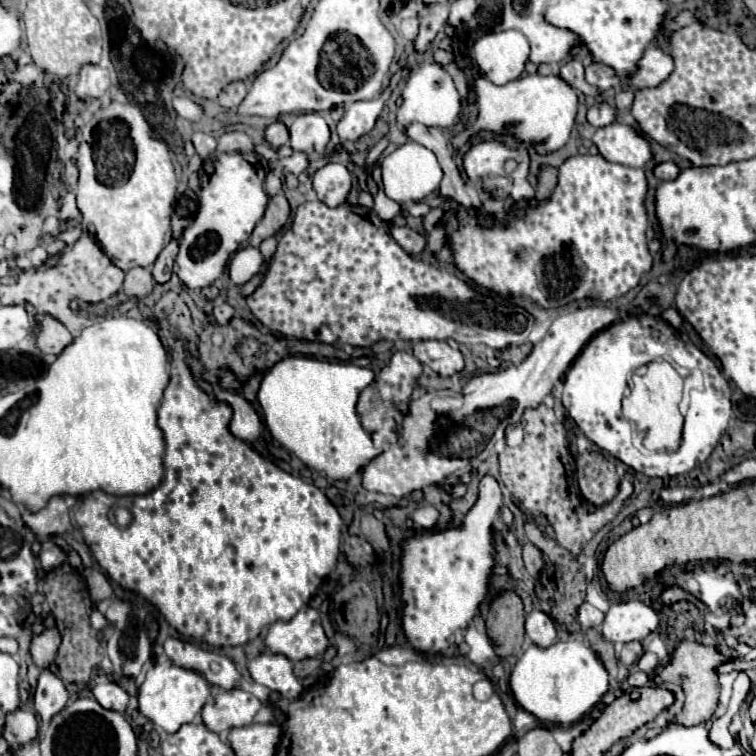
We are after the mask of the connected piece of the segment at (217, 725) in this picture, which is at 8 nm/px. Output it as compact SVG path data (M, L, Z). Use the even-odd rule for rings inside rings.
M233 689L231 693L219 693L217 697L211 699L211 703L207 701L201 711L201 717L203 725L209 731L221 733L225 729L249 725L259 707L261 701L257 697L241 689Z

